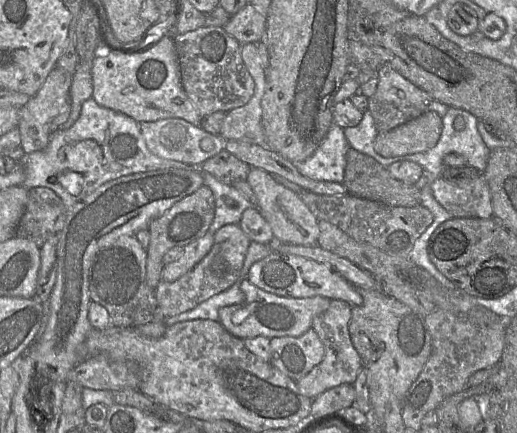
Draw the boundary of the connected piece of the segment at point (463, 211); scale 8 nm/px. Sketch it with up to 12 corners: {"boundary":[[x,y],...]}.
{"boundary":[[482,173],[469,182],[442,176],[435,199],[454,217],[493,217]]}

